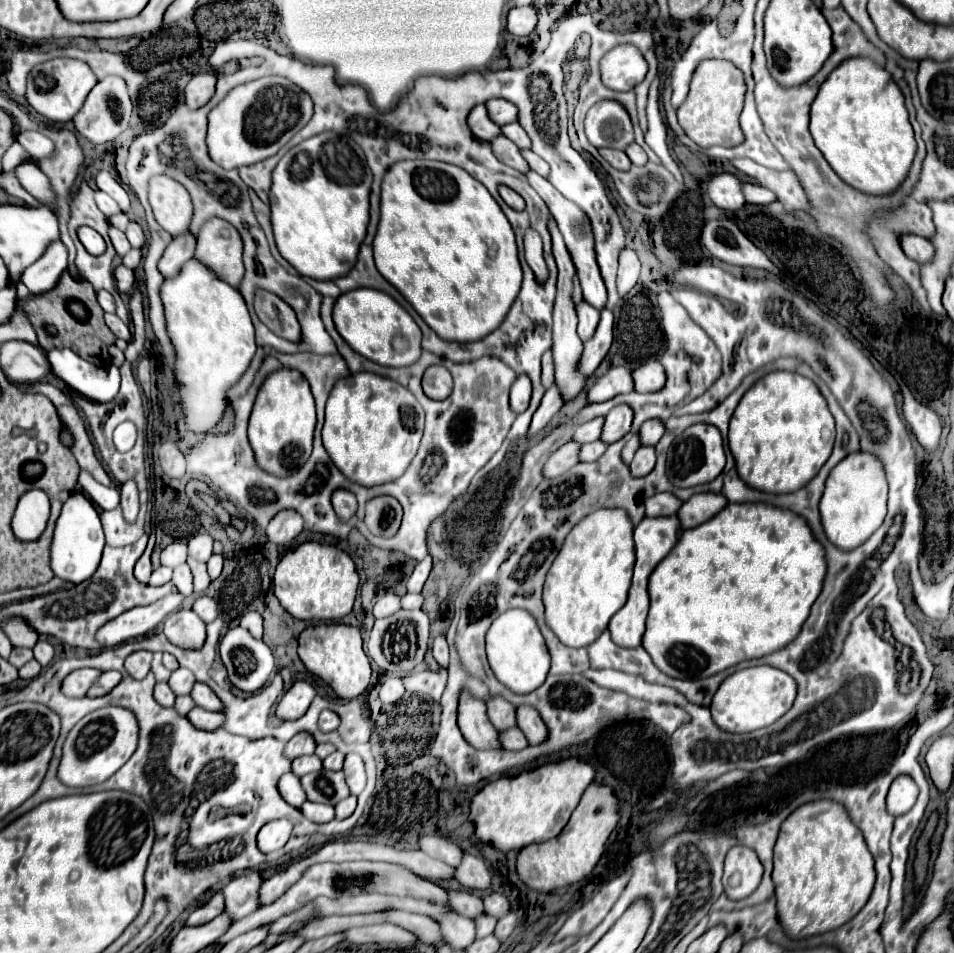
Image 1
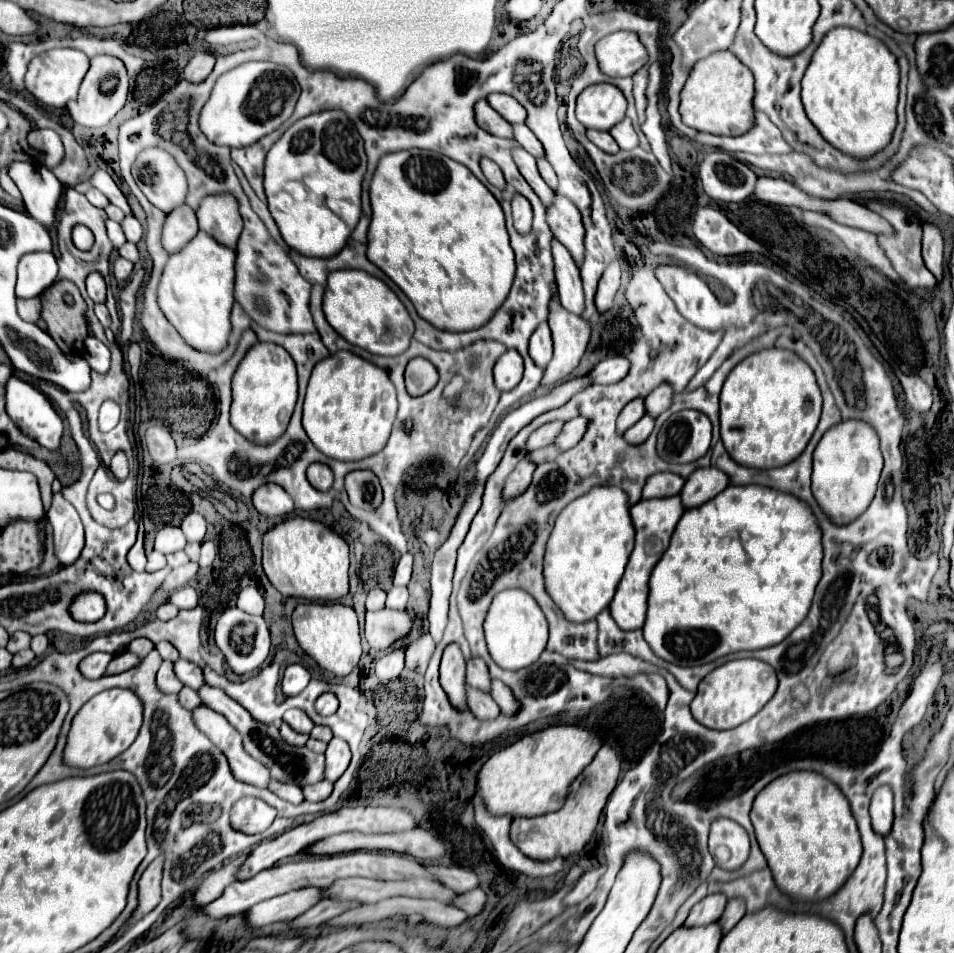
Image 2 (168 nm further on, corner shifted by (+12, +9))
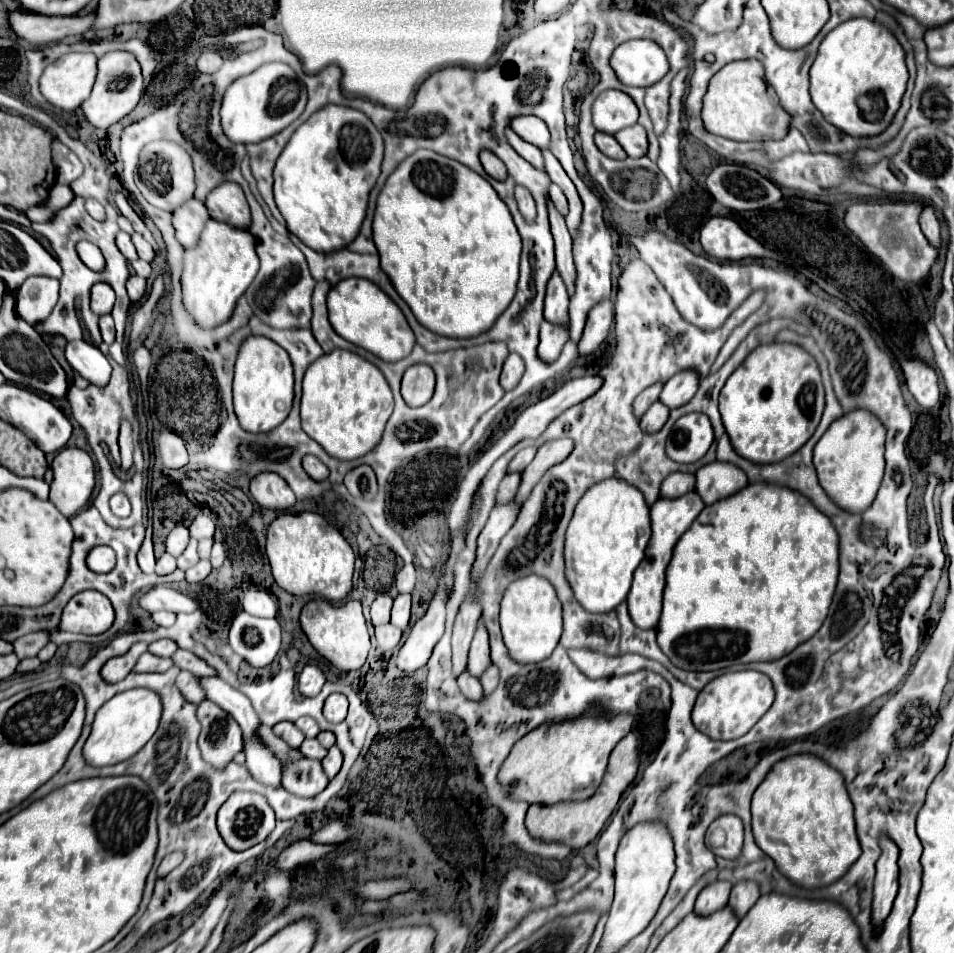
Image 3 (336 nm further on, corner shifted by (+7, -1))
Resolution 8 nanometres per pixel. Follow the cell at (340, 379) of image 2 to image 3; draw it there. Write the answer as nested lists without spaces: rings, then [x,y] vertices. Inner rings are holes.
[[[335,348],[317,358],[303,376],[301,422],[303,430],[319,442],[327,454],[339,460],[355,460],[367,454],[383,436],[393,412],[393,396],[385,376],[359,354]]]

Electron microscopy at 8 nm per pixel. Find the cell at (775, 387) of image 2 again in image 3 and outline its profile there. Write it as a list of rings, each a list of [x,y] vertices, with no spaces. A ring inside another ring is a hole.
[[[773,342],[757,346],[743,360],[743,364],[727,378],[719,394],[719,412],[733,448],[737,450],[737,454],[757,464],[779,462],[781,458],[787,458],[789,454],[799,450],[815,432],[823,408],[825,408],[825,394],[819,366],[811,354],[807,354],[801,346],[791,342]]]

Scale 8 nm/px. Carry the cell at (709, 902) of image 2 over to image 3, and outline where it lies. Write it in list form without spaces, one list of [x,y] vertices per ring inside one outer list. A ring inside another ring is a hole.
[[[727,880],[709,882],[697,896],[695,912],[701,916],[707,916],[707,914],[713,914],[715,910],[721,910],[723,906],[727,906],[729,892],[731,892],[731,882]]]

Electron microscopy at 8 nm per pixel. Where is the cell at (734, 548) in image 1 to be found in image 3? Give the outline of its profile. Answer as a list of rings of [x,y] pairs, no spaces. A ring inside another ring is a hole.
[[[755,482],[749,484],[745,490],[739,490],[737,494],[715,502],[713,506],[705,506],[705,510],[697,516],[693,526],[683,534],[683,538],[677,542],[669,570],[667,570],[667,586],[663,594],[663,614],[657,624],[657,644],[659,648],[669,656],[669,660],[683,668],[683,670],[719,670],[729,668],[735,664],[749,664],[749,662],[761,662],[761,660],[777,660],[791,650],[795,650],[799,644],[809,640],[827,618],[831,598],[835,594],[837,586],[837,574],[839,574],[839,538],[837,530],[831,524],[831,520],[819,512],[809,498],[803,494],[797,494],[795,490],[769,484],[769,482]]]

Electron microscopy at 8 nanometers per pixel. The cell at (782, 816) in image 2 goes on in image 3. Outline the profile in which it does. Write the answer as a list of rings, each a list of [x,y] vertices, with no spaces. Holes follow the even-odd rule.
[[[797,754],[779,760],[755,790],[751,814],[757,846],[777,864],[781,874],[801,886],[827,886],[861,856],[845,778],[819,756]]]

